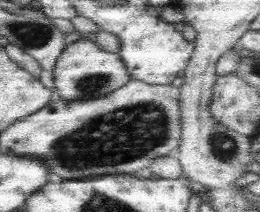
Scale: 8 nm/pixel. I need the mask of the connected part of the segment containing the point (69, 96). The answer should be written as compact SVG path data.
M79 39L68 44L53 69L56 94L68 101L82 101L105 96L128 83L129 72L116 51L104 51L92 39Z

